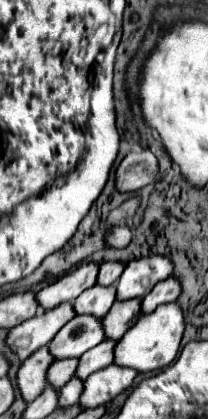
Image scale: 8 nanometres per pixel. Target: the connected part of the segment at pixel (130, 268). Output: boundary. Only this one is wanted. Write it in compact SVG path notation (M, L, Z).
M162 254L130 260L116 284L118 300L144 298L148 292L152 292L154 284L170 278L172 270L172 260Z

